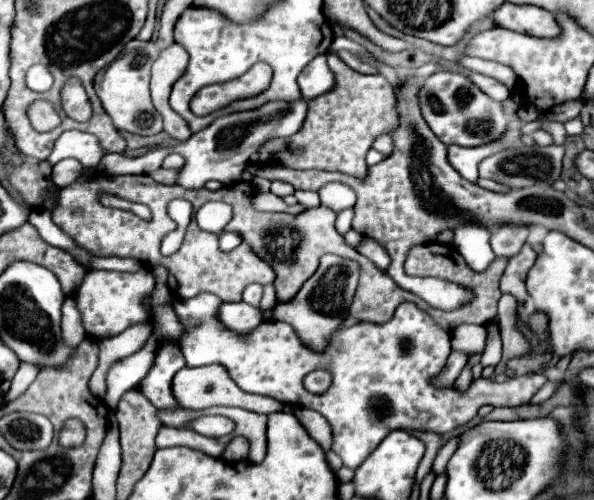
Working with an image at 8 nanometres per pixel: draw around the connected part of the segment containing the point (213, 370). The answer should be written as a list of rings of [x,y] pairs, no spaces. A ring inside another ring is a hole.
[[[208,365],[208,367],[196,367],[196,369],[184,367],[180,373],[176,373],[176,379],[174,379],[172,387],[174,387],[172,391],[174,391],[176,401],[178,401],[182,407],[186,407],[185,409],[224,407],[224,415],[232,419],[235,424],[236,421],[238,421],[238,415],[254,415],[254,413],[256,413],[256,415],[270,415],[270,413],[282,411],[282,407],[284,407],[284,403],[280,403],[280,401],[276,401],[276,399],[272,399],[272,397],[264,397],[264,395],[254,395],[254,393],[242,391],[242,389],[230,379],[228,371],[226,371],[222,365]]]

